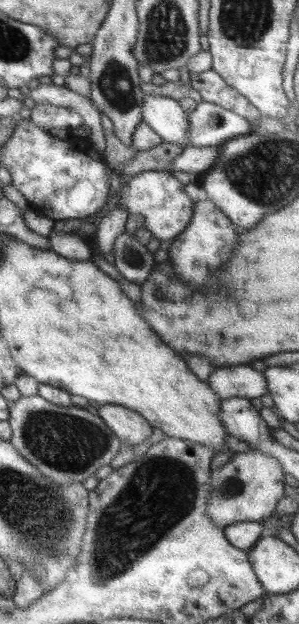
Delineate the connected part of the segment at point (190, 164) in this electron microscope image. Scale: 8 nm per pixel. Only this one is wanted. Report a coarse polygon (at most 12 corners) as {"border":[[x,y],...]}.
{"border":[[216,146],[182,148],[168,172],[195,175],[218,157]]}

